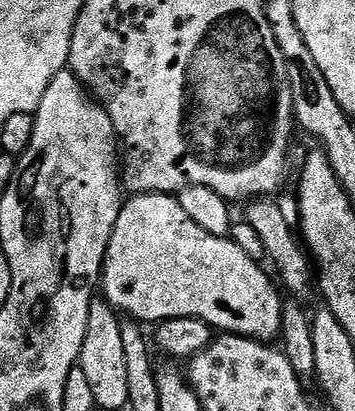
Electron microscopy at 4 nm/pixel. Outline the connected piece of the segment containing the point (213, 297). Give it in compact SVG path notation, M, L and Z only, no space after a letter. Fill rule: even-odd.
M139 194L130 197L122 205L119 220L115 220L115 228L111 232L111 240L105 253L105 265L101 271L99 290L106 302L115 311L120 312L126 319L136 320L141 324L146 324L145 322L160 324L169 318L193 317L206 322L214 331L239 334L242 338L255 338L259 342L269 344L281 333L283 297L281 298L282 291L279 289L278 283L272 277L269 279L265 275L263 267L261 262L251 260L251 256L247 256L247 252L243 252L243 248L239 248L239 244L235 244L232 237L220 238L219 236L211 236L211 232L203 232L203 228L199 228L199 224L195 224L195 220L191 220L191 216L187 216L187 212L183 212L183 208L177 202L176 197L167 194Z

